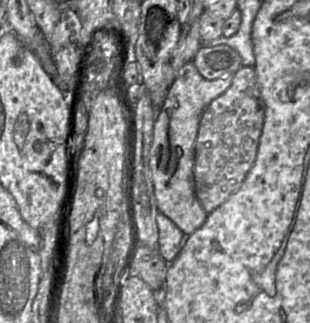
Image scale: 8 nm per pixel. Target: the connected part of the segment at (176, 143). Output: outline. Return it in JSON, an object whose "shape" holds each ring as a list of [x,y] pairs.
{"shape":[[[188,62],[177,73],[154,125],[149,167],[157,208],[186,236],[199,229],[208,216],[196,196],[193,172],[200,119],[206,107],[231,86],[233,78],[234,74],[228,74],[219,79],[206,80],[193,62]]]}

